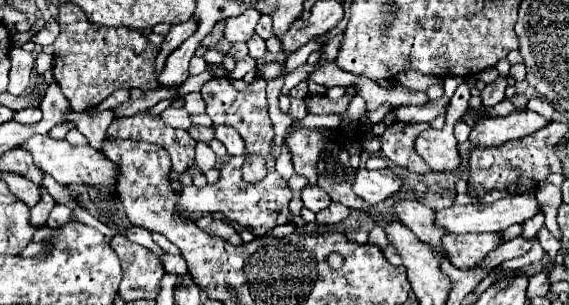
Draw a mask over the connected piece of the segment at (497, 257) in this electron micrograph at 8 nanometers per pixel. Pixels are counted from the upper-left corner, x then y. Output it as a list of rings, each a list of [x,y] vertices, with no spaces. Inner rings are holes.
[[[525,237],[509,239],[507,243],[499,245],[499,249],[495,249],[495,253],[491,253],[491,257],[487,257],[489,269],[495,267],[495,265],[501,265],[501,263],[507,261],[507,259],[515,259],[515,257],[521,257],[521,255],[529,253],[529,249],[531,249],[535,243],[539,243],[537,237],[531,237],[531,239],[525,239]]]

